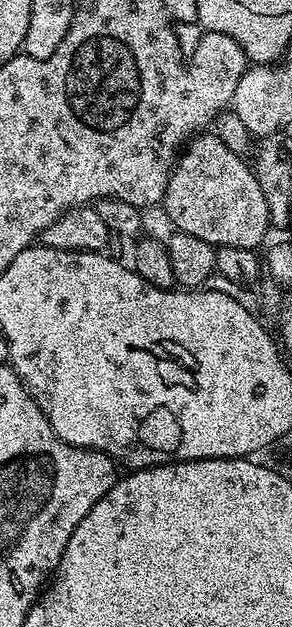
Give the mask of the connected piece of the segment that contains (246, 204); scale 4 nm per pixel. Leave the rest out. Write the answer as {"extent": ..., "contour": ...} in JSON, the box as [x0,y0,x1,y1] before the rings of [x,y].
{"extent":[163,133,271,248],"contour":[[[198,133],[189,140],[187,146],[178,154],[173,170],[169,173],[169,184],[165,190],[163,208],[176,230],[187,233],[191,237],[199,237],[203,241],[217,247],[260,248],[265,234],[271,231],[269,206],[259,189],[256,174],[220,139],[210,133]]]}

